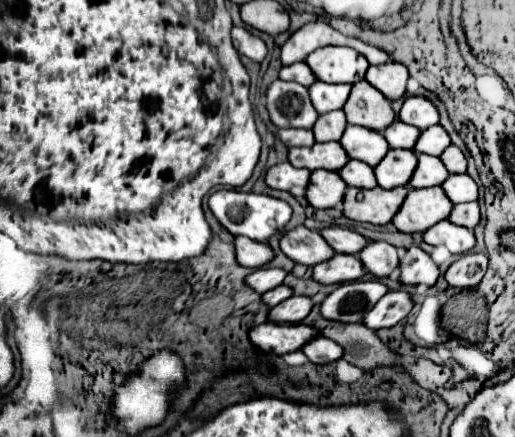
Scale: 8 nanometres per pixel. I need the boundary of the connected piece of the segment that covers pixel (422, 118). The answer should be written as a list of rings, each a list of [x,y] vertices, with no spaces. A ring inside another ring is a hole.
[[[410,96],[410,98],[406,98],[398,118],[402,122],[418,126],[418,128],[430,128],[440,122],[440,110],[432,100],[424,98],[424,96]]]

